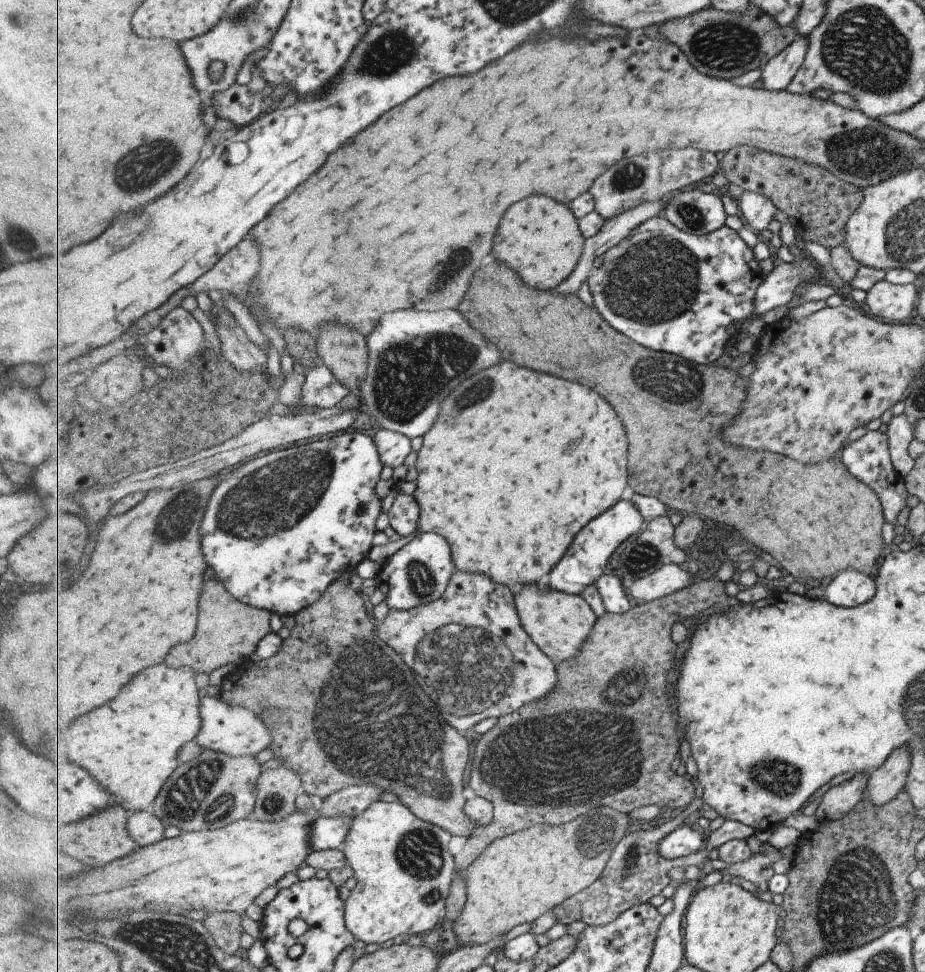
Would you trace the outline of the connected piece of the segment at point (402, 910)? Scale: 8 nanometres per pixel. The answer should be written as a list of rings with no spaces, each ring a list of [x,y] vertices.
[[[399,801],[371,804],[367,810],[353,818],[347,844],[343,848],[348,865],[355,870],[356,886],[346,900],[346,925],[359,945],[389,945],[397,936],[405,938],[433,931],[444,920],[451,882],[455,880],[455,855],[451,854],[451,833],[439,825],[421,820],[407,805]]]

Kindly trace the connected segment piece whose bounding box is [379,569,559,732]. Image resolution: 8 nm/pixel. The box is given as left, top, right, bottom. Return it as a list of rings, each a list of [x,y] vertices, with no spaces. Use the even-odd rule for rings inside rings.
[[[456,569],[441,599],[410,611],[391,609],[380,623],[379,636],[402,656],[442,716],[461,732],[471,732],[475,724],[489,716],[507,716],[525,704],[539,702],[559,687],[558,665],[527,632],[515,598],[515,590],[497,584],[491,576]]]

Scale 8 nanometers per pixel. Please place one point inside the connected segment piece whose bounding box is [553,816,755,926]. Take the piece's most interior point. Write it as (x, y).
(637, 872)

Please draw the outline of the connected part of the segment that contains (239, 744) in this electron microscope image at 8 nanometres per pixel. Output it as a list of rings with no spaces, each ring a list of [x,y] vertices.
[[[217,696],[203,697],[202,707],[202,730],[195,736],[194,741],[205,751],[221,752],[227,756],[257,756],[265,748],[270,748],[274,743],[274,733],[269,725],[251,709],[244,706],[229,704],[226,700]]]

